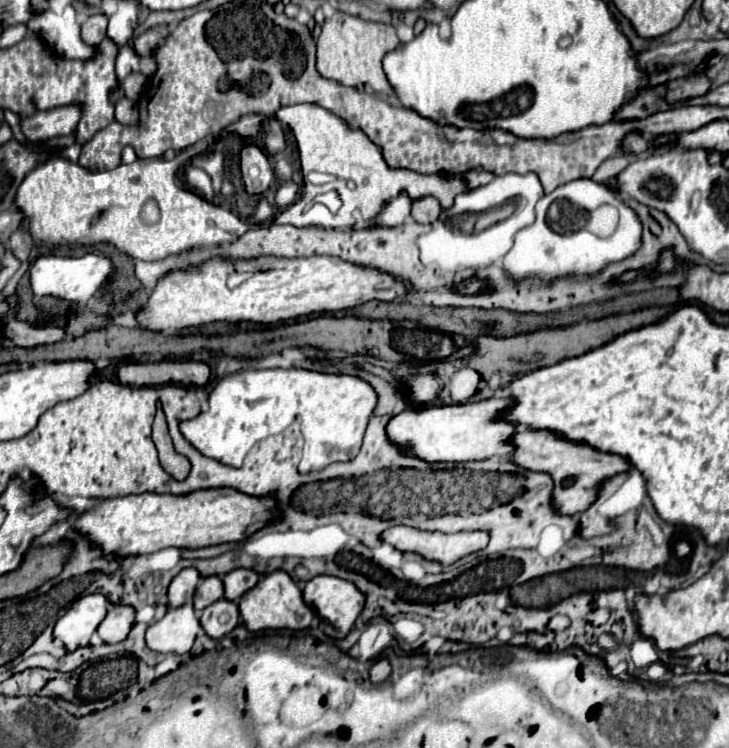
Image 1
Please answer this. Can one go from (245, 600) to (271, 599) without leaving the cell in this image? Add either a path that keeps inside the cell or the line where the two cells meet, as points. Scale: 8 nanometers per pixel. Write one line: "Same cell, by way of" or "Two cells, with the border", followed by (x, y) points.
Same cell, by way of (259, 608)

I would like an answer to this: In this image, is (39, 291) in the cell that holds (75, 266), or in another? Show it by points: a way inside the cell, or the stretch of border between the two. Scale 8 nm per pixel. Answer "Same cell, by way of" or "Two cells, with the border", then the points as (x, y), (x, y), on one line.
Same cell, by way of (57, 276)

